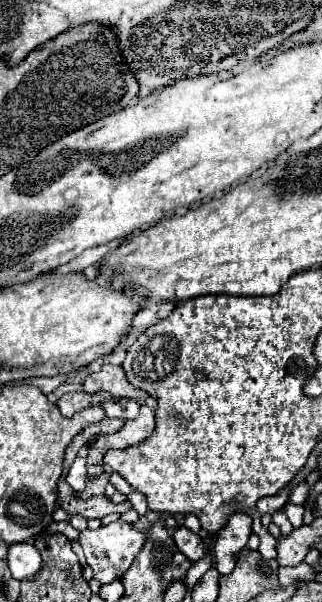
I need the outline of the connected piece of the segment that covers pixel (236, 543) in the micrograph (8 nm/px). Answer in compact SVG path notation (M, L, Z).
M236 513L232 519L218 531L216 539L216 569L224 575L232 573L240 551L246 547L252 533L252 517L246 513Z

